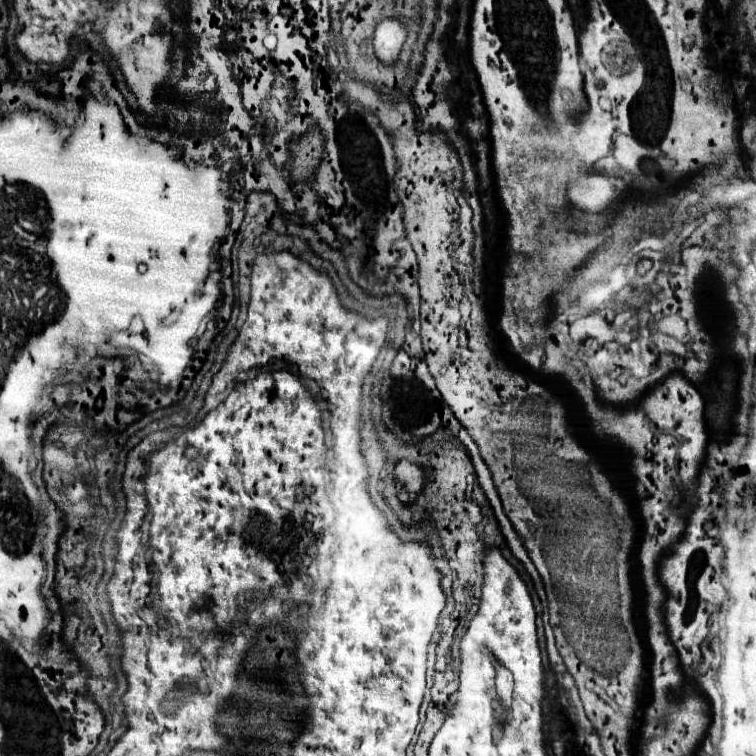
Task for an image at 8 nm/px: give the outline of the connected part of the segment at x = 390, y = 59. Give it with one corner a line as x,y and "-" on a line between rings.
384,17
374,31
374,51
382,65
394,67
402,45
408,39
408,25
402,23
400,17

